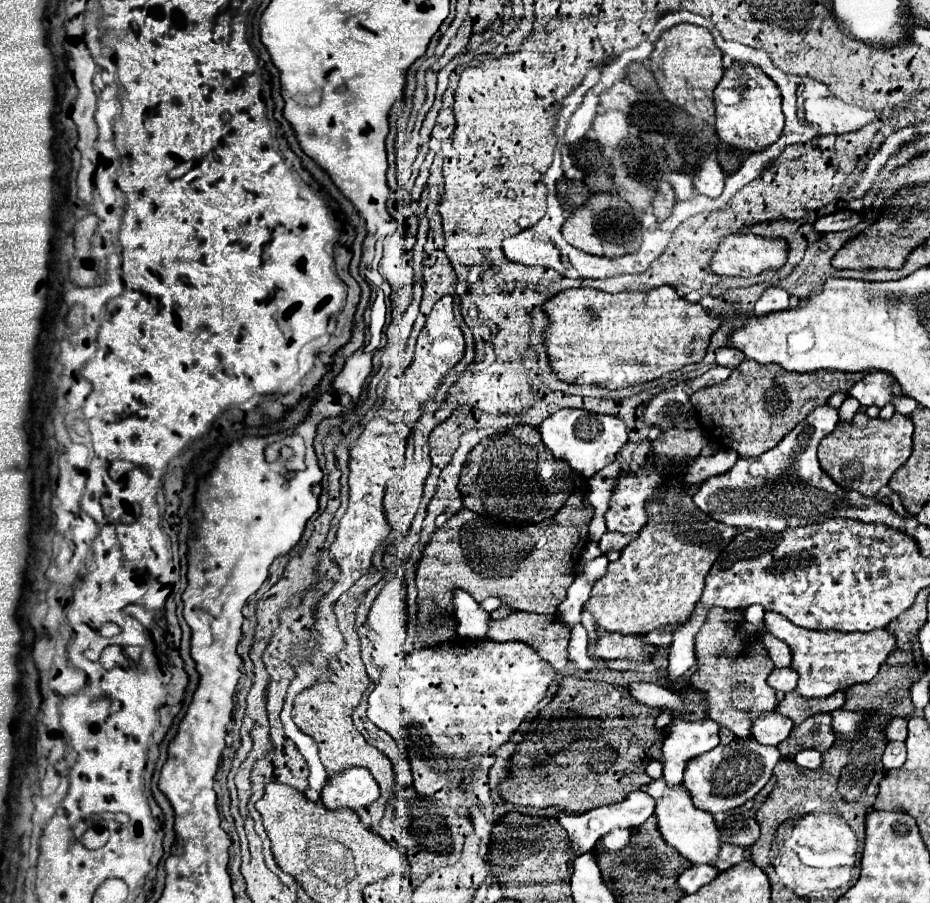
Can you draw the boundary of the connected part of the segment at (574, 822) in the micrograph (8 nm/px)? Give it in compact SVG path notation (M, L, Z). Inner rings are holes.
M636 790L632 794L626 796L624 802L620 804L612 804L612 806L600 806L596 810L588 810L588 812L582 812L582 814L572 814L572 812L566 812L564 808L560 806L554 806L556 814L554 818L560 822L560 826L568 832L568 840L570 840L570 846L572 846L572 852L576 856L580 854L586 854L586 852L592 852L596 842L606 834L610 832L612 828L638 828L646 822L648 816L654 814L654 800L644 792L644 790Z

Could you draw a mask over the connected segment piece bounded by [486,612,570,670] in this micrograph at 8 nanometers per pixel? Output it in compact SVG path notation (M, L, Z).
M512 612L504 620L490 620L490 628L486 638L492 642L510 642L518 640L528 644L538 652L538 656L552 664L554 670L564 670L568 664L568 636L570 628L558 620L558 616L544 616L544 614L528 614L528 612Z

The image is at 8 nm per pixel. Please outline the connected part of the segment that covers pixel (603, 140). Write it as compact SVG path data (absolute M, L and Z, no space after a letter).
M618 110L596 114L592 122L592 130L594 130L594 124L596 124L596 140L602 146L616 148L628 136L628 118Z

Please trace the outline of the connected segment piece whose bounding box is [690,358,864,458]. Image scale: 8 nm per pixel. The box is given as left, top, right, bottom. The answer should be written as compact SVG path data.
M744 360L734 368L732 376L720 384L700 388L690 396L690 404L696 410L698 424L706 432L708 440L718 444L722 450L734 450L742 458L756 458L774 448L788 432L796 428L816 406L828 402L828 398L842 390L848 392L864 374L860 372L788 372L776 364L756 364Z

